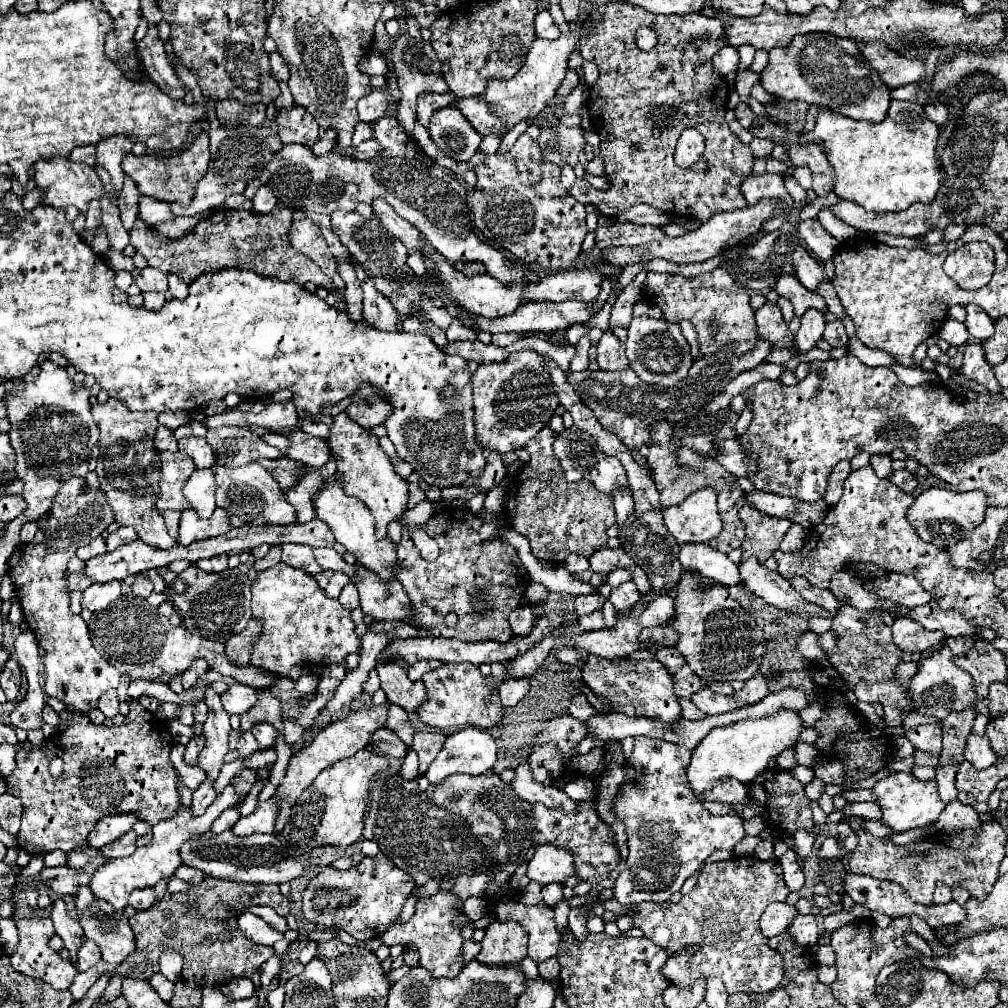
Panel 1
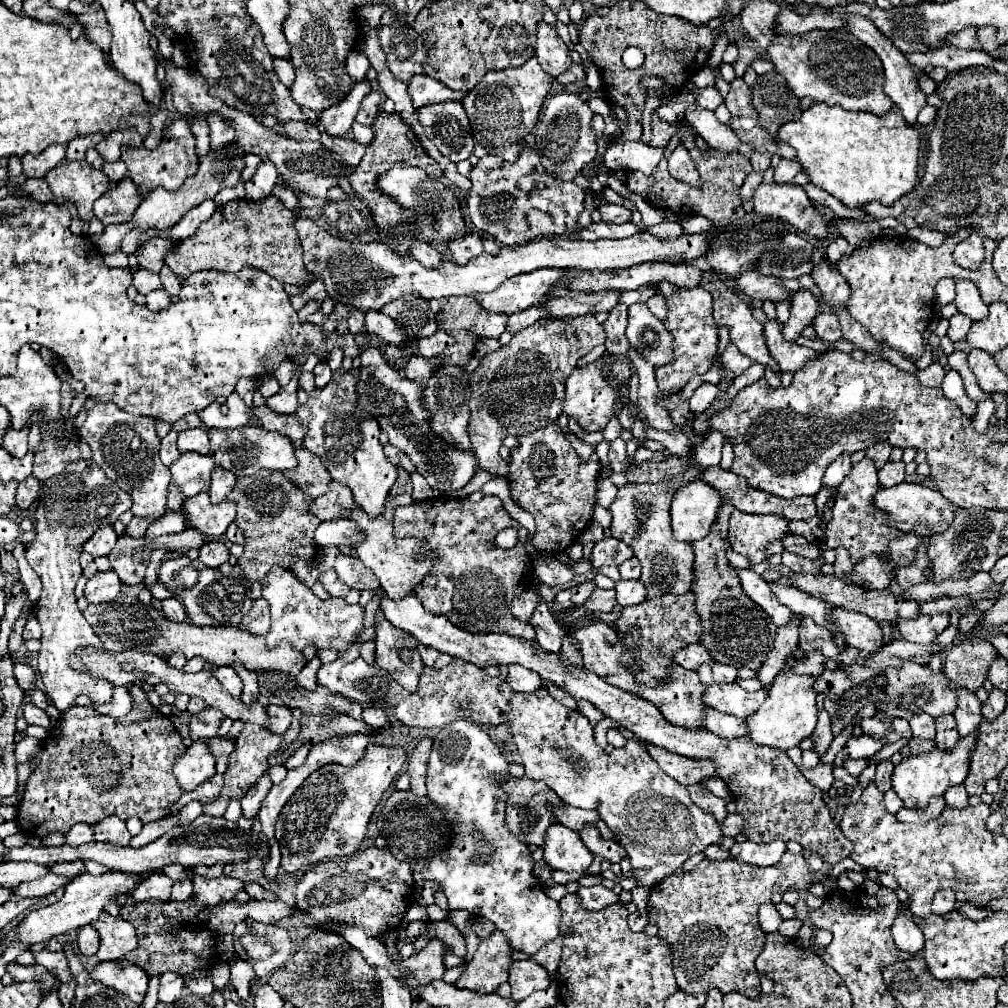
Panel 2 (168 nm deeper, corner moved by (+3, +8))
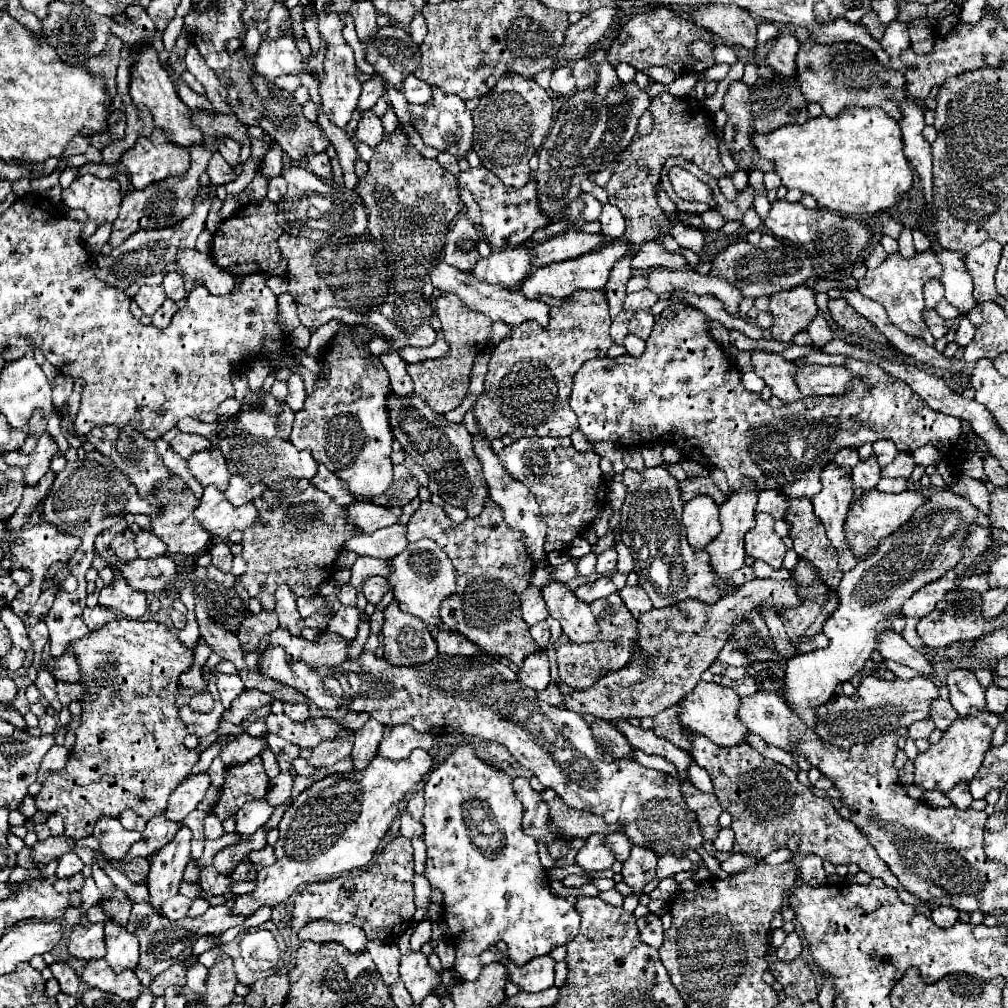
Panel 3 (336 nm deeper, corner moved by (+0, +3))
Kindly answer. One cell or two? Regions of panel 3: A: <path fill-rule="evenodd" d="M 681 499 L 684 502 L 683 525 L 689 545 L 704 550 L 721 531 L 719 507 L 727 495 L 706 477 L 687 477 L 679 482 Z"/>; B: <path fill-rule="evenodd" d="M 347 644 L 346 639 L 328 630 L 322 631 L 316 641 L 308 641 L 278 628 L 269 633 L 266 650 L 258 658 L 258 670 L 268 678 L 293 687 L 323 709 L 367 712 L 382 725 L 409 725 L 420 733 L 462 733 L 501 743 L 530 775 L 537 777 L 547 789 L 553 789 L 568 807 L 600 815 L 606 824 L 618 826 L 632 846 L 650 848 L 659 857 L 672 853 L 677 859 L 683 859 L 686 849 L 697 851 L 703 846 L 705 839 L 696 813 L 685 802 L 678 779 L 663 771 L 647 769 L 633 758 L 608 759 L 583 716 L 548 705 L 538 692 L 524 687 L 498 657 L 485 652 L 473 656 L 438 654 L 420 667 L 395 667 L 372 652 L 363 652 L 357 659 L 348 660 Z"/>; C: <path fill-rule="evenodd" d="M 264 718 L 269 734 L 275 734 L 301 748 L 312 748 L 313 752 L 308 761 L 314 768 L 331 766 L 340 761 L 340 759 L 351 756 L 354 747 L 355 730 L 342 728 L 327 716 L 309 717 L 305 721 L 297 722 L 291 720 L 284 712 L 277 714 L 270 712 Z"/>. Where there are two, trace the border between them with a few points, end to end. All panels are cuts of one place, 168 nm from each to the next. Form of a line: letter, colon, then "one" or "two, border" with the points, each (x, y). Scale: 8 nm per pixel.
A: two, border (684, 502), (696, 494), (705, 494), (718, 504)
B: two, border (266, 650), (278, 645), (289, 663), (303, 661), (312, 668), (337, 666), (347, 660)
C: two, border (342, 728), (333, 738), (325, 738), (312, 748)

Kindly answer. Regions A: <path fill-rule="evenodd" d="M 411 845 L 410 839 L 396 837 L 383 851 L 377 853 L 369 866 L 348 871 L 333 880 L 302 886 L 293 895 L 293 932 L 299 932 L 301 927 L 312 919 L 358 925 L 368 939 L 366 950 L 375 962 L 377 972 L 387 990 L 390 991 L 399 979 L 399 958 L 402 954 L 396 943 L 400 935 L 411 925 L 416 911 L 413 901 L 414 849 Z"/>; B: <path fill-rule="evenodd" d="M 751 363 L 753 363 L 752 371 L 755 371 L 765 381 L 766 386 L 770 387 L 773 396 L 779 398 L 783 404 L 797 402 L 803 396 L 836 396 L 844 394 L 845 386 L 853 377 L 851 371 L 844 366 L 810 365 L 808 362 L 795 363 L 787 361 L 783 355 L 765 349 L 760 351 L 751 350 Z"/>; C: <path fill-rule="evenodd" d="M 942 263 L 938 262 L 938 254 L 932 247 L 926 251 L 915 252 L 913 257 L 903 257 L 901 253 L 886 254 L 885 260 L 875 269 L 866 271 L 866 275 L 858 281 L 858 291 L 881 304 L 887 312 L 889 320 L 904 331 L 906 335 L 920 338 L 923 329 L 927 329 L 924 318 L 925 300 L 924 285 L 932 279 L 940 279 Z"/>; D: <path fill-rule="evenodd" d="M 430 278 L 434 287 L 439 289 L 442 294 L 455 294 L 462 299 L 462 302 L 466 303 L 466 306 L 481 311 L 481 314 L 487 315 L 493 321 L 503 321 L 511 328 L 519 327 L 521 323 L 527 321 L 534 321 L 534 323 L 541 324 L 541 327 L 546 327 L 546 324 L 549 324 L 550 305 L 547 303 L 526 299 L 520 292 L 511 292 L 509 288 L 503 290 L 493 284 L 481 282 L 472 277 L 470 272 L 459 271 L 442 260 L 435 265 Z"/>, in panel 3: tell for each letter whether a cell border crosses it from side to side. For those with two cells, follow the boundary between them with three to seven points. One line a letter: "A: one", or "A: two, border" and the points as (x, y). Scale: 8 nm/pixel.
A: two, border (368, 941), (380, 938), (385, 942), (393, 942), (395, 944)
B: two, border (796, 363), (795, 384), (803, 395)
C: one
D: one

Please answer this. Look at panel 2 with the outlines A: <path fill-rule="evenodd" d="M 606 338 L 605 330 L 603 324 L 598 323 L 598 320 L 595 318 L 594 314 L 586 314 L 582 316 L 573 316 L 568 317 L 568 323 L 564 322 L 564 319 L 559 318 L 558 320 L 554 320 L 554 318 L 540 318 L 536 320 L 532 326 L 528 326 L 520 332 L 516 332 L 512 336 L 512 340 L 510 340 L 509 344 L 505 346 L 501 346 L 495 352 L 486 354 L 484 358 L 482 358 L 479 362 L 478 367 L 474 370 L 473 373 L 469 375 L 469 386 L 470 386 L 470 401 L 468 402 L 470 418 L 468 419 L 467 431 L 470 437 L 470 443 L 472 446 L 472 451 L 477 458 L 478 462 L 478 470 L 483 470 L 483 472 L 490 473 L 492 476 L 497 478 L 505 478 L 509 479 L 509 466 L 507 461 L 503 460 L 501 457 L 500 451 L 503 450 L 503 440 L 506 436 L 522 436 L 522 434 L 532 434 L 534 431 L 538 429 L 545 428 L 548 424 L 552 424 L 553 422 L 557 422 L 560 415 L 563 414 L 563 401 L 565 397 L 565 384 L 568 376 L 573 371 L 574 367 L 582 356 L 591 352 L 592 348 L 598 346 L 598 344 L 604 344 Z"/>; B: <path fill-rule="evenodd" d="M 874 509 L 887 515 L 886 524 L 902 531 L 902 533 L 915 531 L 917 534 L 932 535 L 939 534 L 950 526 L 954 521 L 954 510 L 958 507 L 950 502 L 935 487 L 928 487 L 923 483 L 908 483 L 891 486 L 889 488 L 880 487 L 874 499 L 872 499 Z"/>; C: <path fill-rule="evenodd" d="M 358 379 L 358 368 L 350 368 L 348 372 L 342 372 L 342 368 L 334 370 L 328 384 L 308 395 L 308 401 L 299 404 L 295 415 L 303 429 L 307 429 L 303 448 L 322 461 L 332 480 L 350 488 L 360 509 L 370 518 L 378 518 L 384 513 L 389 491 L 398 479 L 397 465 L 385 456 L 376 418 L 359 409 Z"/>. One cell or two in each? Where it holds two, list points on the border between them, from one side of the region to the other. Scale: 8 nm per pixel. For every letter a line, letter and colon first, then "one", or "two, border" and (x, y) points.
A: one
B: one
C: one

